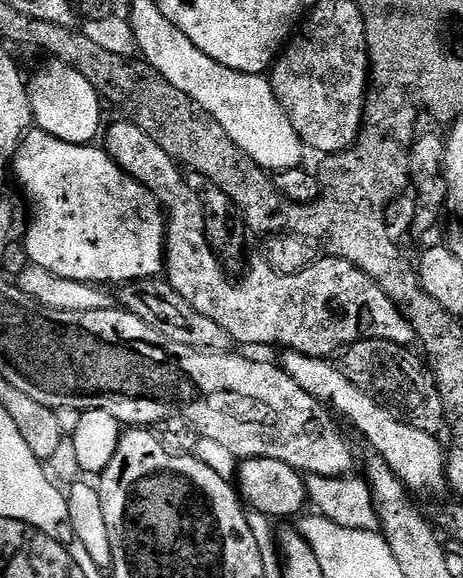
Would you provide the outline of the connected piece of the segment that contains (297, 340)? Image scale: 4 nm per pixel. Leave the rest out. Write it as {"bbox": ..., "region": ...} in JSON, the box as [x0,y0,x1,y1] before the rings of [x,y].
{"bbox":[102,119,416,358],"region":[[[119,119],[103,134],[102,148],[132,176],[135,181],[142,183],[159,199],[166,218],[166,232],[164,235],[164,273],[170,287],[199,311],[214,319],[226,335],[232,337],[233,342],[239,345],[285,345],[285,350],[310,355],[311,357],[331,358],[331,353],[339,354],[349,345],[362,340],[388,340],[394,344],[411,346],[416,341],[416,333],[412,330],[410,322],[404,318],[390,298],[384,294],[382,287],[374,283],[358,267],[341,257],[325,256],[317,259],[309,269],[300,273],[277,273],[268,266],[268,262],[257,259],[244,273],[240,282],[228,278],[225,262],[221,261],[212,250],[208,236],[204,234],[204,205],[200,202],[197,186],[192,186],[184,176],[185,170],[181,168],[175,157],[166,155],[142,127],[133,121]]]}

